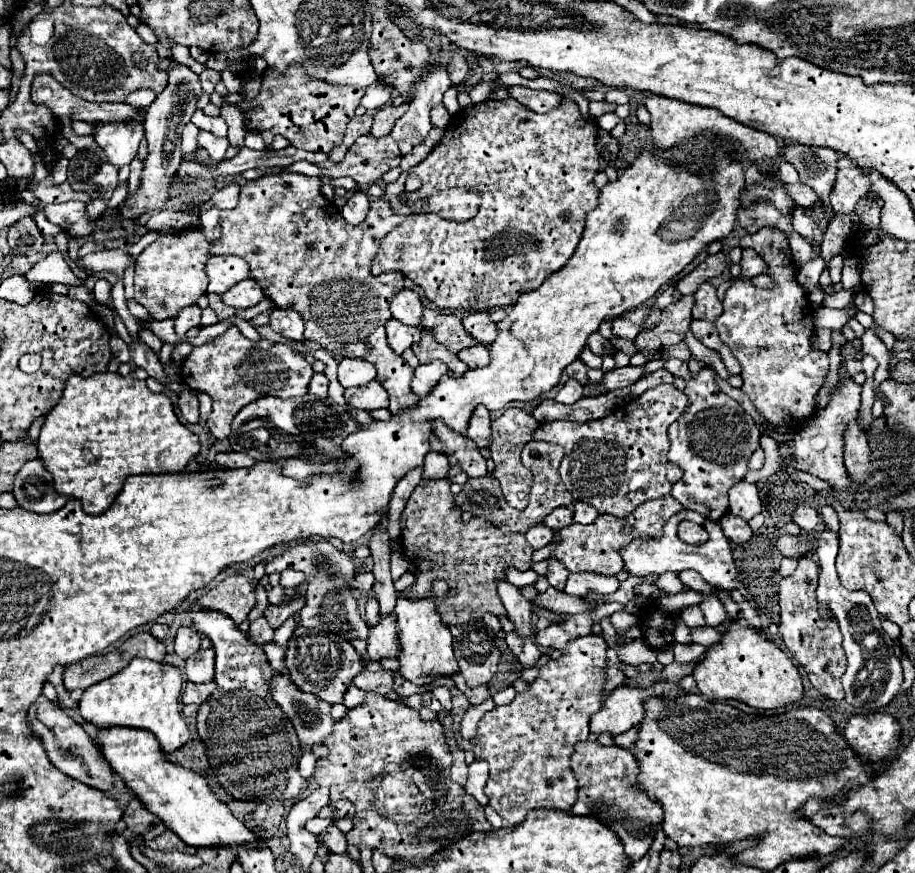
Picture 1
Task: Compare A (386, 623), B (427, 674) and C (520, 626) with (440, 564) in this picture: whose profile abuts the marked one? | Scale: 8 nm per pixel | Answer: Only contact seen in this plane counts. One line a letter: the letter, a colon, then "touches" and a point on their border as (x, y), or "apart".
A: apart
B: touches (416, 600)
C: touches (500, 598)

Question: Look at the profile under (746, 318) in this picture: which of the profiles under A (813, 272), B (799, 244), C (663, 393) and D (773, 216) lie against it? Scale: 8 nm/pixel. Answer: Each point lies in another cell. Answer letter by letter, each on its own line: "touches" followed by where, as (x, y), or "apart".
A: touches (799, 282)
B: touches (791, 252)
C: apart
D: touches (767, 226)

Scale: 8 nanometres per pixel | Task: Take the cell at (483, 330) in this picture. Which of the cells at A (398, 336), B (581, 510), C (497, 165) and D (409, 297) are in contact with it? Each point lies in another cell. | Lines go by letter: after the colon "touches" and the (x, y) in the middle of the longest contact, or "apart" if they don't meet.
A: apart
B: apart
C: touches (478, 310)
D: apart

